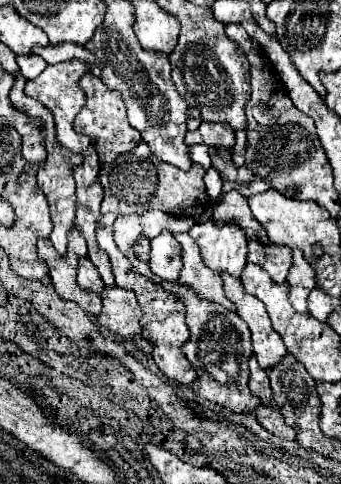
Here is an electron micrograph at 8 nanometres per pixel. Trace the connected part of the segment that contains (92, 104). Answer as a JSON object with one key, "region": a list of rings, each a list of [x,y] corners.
{"region":[[[86,73],[80,77],[78,81],[80,89],[86,93],[86,105],[84,109],[78,113],[76,121],[74,121],[74,129],[80,135],[90,137],[92,145],[96,147],[96,153],[100,157],[100,161],[104,163],[112,163],[120,153],[128,153],[132,147],[136,147],[142,139],[138,135],[138,131],[134,131],[126,119],[126,107],[122,103],[122,97],[118,97],[116,91],[110,91],[102,85],[102,81],[95,77],[92,73]]]}

